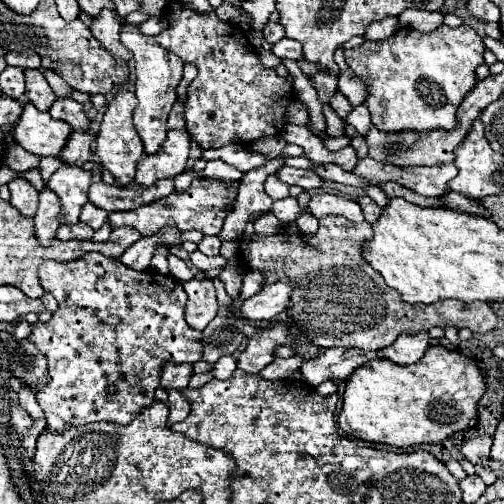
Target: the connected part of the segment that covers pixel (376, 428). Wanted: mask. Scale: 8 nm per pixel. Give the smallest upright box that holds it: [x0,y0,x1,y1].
[339,344,485,448]

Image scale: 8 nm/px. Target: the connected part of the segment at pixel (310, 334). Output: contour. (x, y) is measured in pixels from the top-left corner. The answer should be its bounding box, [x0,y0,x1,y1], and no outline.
[239,216,497,350]

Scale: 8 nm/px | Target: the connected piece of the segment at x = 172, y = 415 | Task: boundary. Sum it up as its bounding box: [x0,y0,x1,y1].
[167,390,191,426]

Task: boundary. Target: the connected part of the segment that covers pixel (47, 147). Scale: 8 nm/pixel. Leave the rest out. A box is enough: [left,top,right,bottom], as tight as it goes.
[11,104,71,156]

